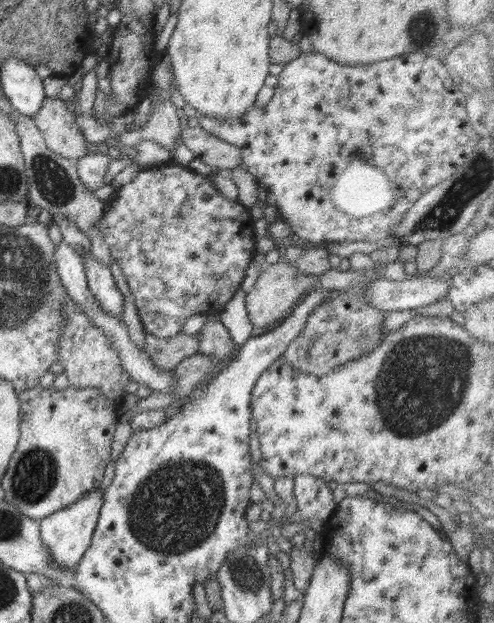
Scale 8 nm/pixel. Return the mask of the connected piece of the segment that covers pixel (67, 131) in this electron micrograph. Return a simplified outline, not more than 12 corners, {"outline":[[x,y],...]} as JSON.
{"outline":[[46,96],[31,118],[46,146],[77,160],[96,150],[72,103]]}

